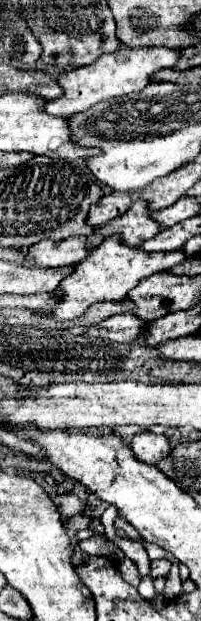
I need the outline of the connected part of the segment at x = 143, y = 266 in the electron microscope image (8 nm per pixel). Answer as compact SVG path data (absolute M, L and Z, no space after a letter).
M107 236L99 246L95 246L91 250L91 254L77 262L73 266L73 272L69 276L65 276L61 280L61 284L57 286L57 290L61 292L59 302L55 306L51 306L49 310L37 310L39 316L45 318L53 318L57 322L65 322L65 320L75 320L79 316L83 316L83 312L97 302L119 302L127 296L127 292L131 288L137 286L139 280L157 274L157 272L165 272L175 264L183 262L183 252L175 250L175 252L145 252L139 248L127 248L123 244L119 244L119 238Z

